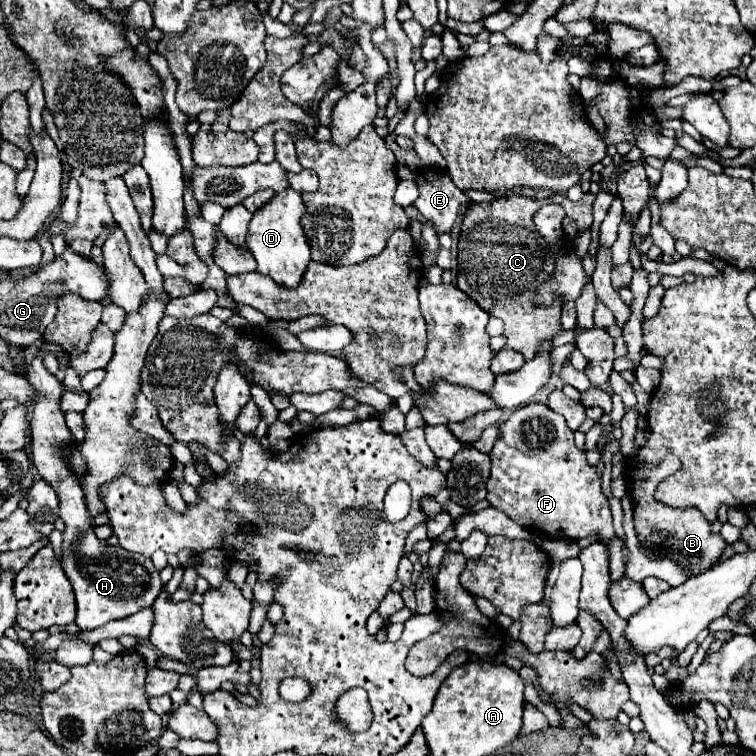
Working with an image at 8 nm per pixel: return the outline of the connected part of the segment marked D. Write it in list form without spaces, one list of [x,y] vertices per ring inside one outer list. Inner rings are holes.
[[[287,188],[275,192],[275,196],[253,214],[253,220],[249,224],[251,232],[249,232],[247,248],[257,260],[257,272],[271,276],[281,286],[289,286],[289,288],[297,286],[297,282],[301,282],[307,264],[311,262],[309,242],[301,226],[303,216],[305,216],[305,204],[301,196],[295,190]]]

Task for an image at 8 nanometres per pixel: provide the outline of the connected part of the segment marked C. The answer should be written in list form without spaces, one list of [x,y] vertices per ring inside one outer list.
[[[585,194],[579,202],[571,202],[567,196],[549,196],[545,200],[509,196],[499,198],[493,204],[473,204],[465,212],[457,246],[457,286],[469,294],[487,314],[505,322],[503,334],[507,336],[507,346],[521,352],[527,360],[537,354],[543,342],[553,340],[563,332],[561,298],[555,298],[551,306],[537,306],[533,302],[539,286],[553,276],[555,262],[563,254],[559,242],[555,242],[551,250],[541,238],[539,230],[533,226],[533,214],[543,204],[561,204],[579,230],[587,230],[593,222],[593,202],[589,202],[589,194]]]

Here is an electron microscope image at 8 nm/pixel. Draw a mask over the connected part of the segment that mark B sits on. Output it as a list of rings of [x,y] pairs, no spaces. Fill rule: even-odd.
[[[667,456],[657,468],[647,468],[641,466],[637,460],[635,462],[627,462],[627,474],[625,480],[629,484],[629,496],[633,498],[635,504],[635,530],[637,536],[641,540],[643,548],[651,548],[653,542],[649,540],[649,536],[653,534],[653,530],[665,530],[671,534],[671,538],[665,542],[665,546],[669,548],[669,558],[677,558],[683,566],[691,566],[693,574],[699,574],[701,570],[707,570],[711,566],[713,560],[717,560],[723,552],[723,548],[727,546],[723,542],[723,538],[719,534],[711,532],[711,524],[699,514],[699,510],[685,510],[685,508],[671,508],[663,502],[657,502],[653,498],[653,492],[657,488],[657,484],[667,478],[669,474],[673,474],[675,470],[679,470],[679,460],[675,456]]]

